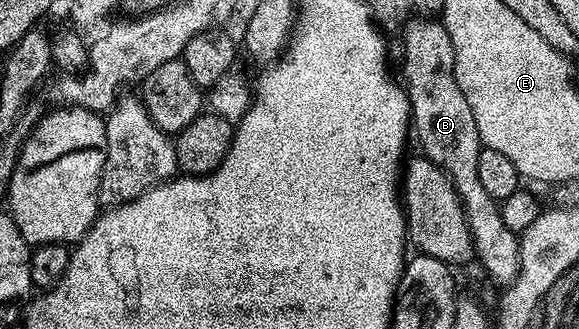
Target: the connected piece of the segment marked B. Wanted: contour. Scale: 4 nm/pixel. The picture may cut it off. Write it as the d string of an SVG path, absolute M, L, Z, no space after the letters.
M410 18L405 21L403 31L405 31L403 87L409 94L409 113L415 140L421 143L420 151L424 156L448 174L463 202L467 226L471 230L473 239L476 263L479 262L485 267L485 272L494 280L492 281L494 285L509 286L519 274L520 239L518 233L512 232L507 222L503 222L500 203L491 198L491 194L487 194L487 189L479 179L479 154L483 145L479 138L479 126L475 126L475 114L471 114L471 106L467 98L463 98L459 82L455 82L455 46L451 46L451 34L447 34L444 23L437 18Z

